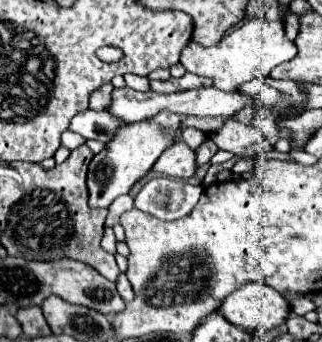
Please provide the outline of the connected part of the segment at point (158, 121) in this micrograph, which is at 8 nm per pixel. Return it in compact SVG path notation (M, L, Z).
M163 111L155 115L151 121L139 121L123 127L113 141L107 143L107 147L93 157L89 163L89 173L87 173L87 191L89 191L89 205L95 209L107 209L119 195L125 195L131 191L131 187L143 179L159 155L175 143L175 131L181 123L181 117Z

